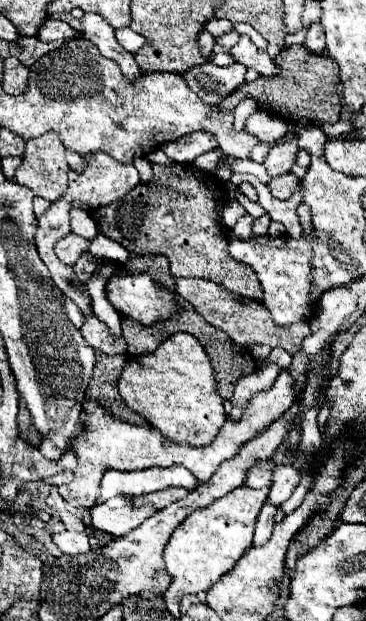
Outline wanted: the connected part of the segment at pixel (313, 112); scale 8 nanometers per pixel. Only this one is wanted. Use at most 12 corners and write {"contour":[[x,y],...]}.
{"contour":[[292,44],[280,76],[242,84],[244,96],[286,122],[338,122],[338,64]]}

